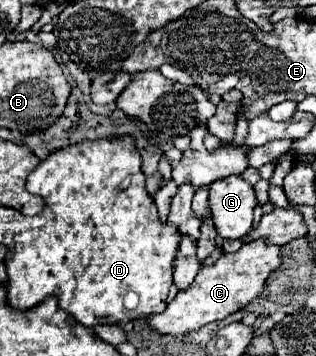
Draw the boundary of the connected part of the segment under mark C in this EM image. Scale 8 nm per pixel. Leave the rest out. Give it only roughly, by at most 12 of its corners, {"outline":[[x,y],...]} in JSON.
{"outline":[[262,239],[202,267],[188,291],[150,315],[182,335],[244,309],[282,265]]}

